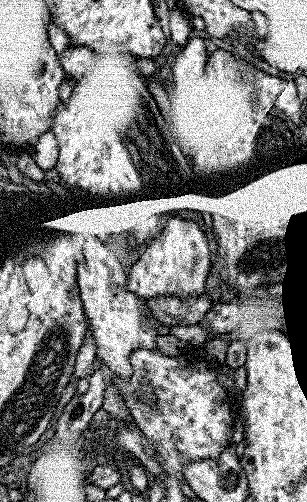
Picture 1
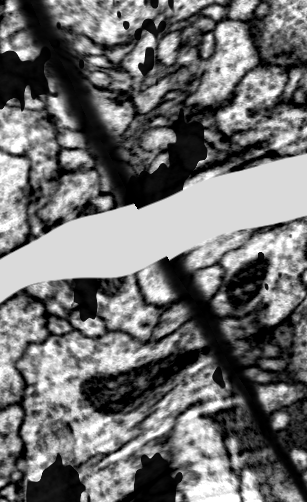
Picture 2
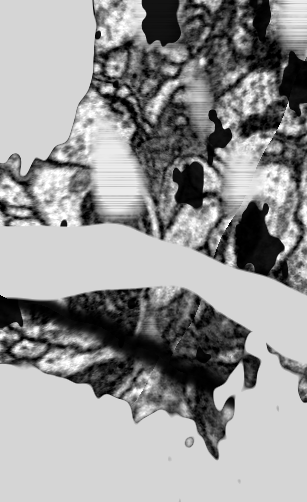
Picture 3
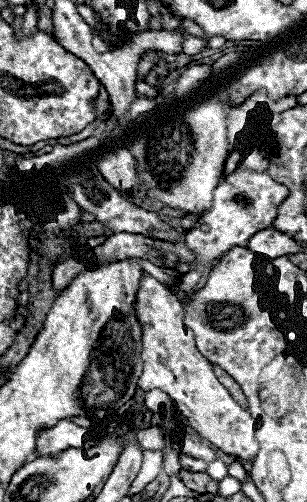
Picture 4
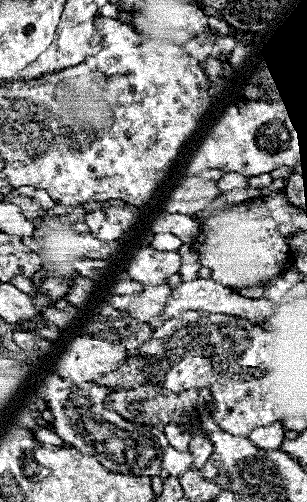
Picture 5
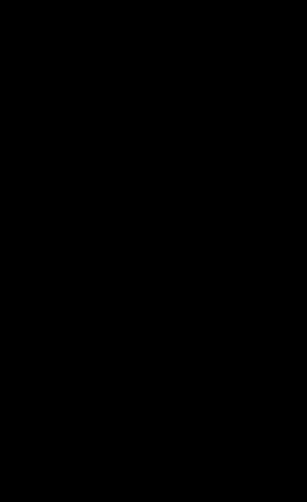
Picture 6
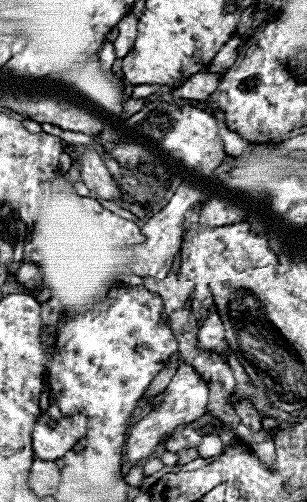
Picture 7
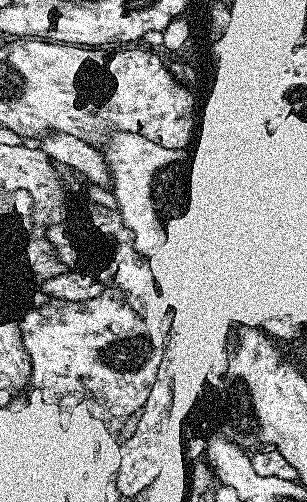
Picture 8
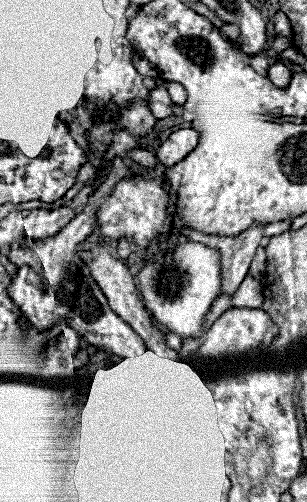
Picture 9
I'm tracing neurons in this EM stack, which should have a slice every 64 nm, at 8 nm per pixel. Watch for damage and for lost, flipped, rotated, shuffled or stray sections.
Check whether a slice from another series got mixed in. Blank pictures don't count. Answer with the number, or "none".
5

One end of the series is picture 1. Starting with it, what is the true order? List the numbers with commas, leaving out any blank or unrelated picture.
1, 7, 9, 4, 8, 3, 2

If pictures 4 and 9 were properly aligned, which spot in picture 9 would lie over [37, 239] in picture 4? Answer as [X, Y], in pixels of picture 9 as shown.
[19, 323]

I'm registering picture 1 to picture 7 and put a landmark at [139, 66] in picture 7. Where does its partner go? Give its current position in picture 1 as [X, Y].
[143, 34]

